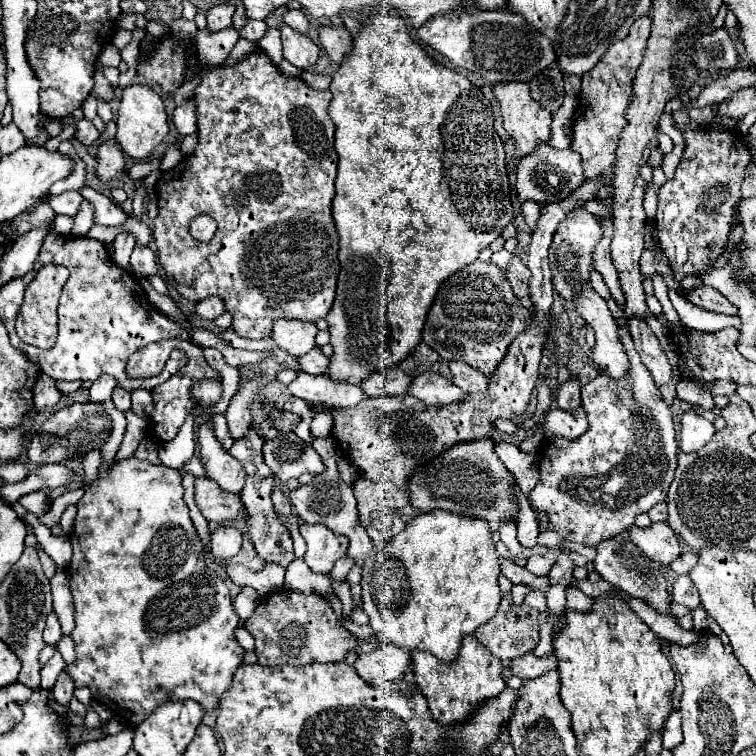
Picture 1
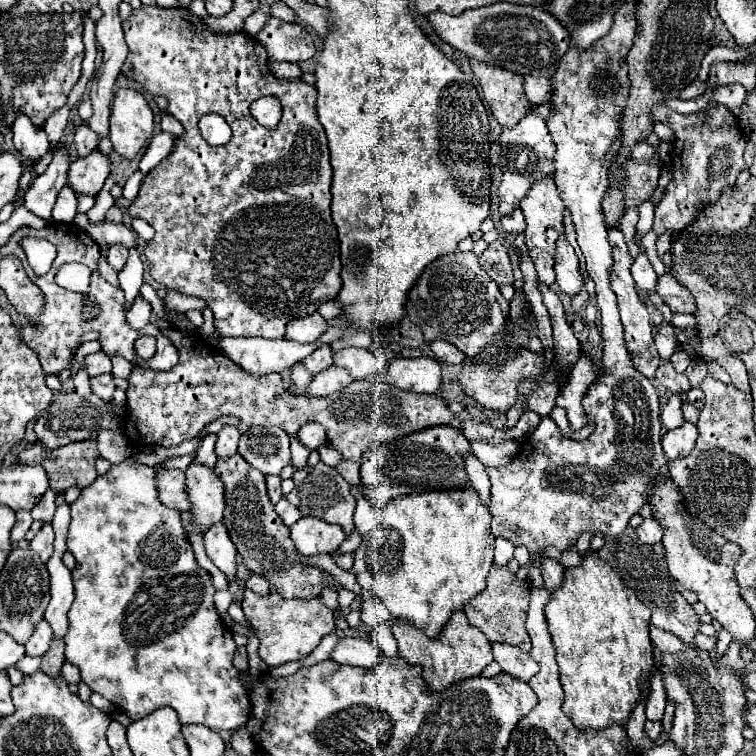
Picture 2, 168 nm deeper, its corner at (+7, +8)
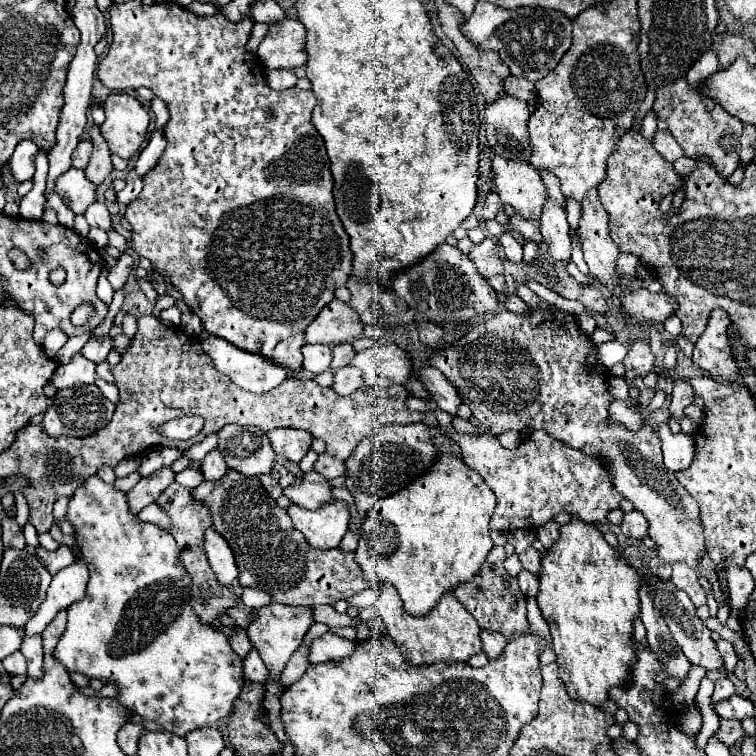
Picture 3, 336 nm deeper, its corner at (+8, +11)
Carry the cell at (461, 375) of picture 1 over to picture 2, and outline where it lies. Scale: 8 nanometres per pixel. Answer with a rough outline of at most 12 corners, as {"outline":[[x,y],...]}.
{"outline":[[434,340],[430,350],[438,362],[458,366],[464,354],[446,340]]}

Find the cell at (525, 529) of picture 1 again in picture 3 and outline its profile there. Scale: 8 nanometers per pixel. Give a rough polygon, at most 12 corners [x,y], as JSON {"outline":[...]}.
{"outline":[[461,417],[453,419],[457,433],[481,435],[477,425]]}

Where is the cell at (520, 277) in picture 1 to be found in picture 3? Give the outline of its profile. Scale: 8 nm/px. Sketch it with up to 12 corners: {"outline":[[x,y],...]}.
{"outline":[[495,239],[473,245],[469,259],[487,279],[503,273]]}

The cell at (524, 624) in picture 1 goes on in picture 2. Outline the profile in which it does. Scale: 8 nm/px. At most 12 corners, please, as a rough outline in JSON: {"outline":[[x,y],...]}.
{"outline":[[492,564],[486,588],[464,604],[490,642],[530,652],[530,586]]}

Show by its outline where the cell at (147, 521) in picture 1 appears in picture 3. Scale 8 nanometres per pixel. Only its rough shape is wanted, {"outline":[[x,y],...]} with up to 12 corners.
{"outline":[[89,477],[67,671],[181,737],[233,713],[243,661],[189,605],[167,531]]}

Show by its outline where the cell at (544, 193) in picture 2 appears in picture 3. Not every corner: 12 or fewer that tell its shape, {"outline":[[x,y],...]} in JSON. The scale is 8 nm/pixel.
{"outline":[[493,157],[493,189],[523,219],[549,199],[541,171]]}

